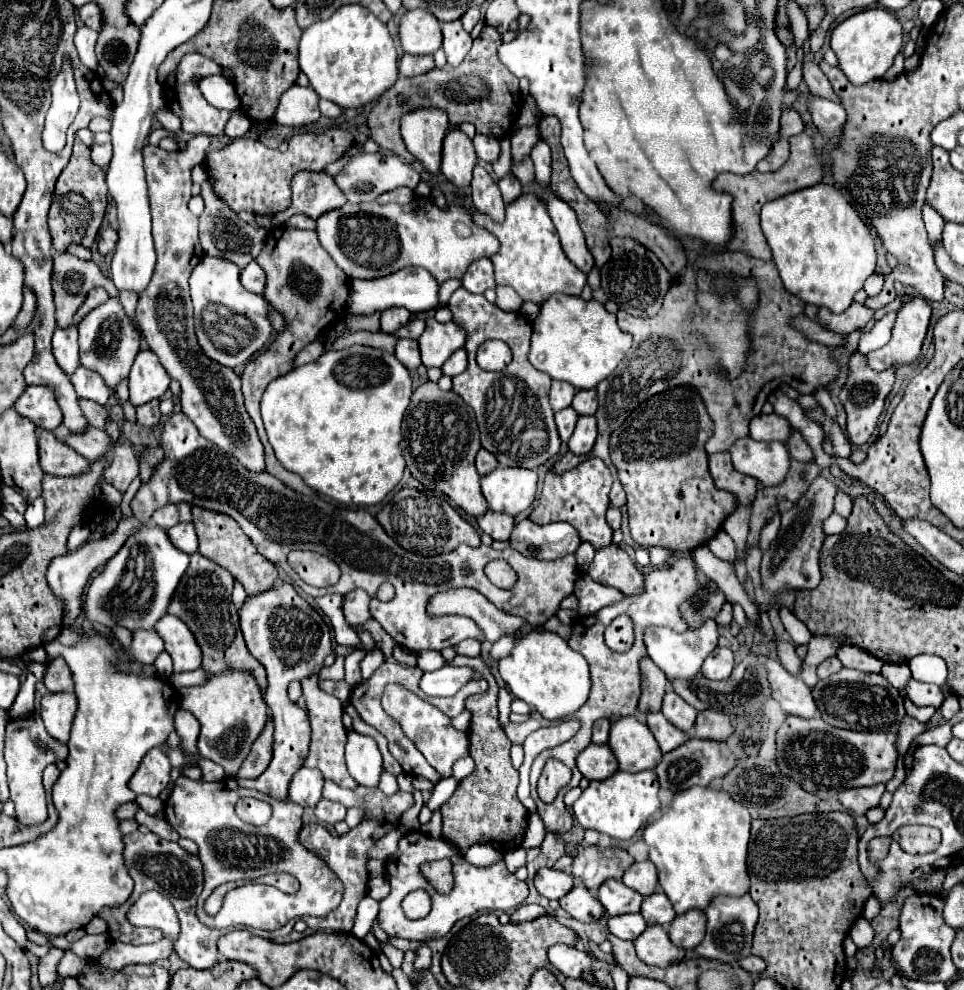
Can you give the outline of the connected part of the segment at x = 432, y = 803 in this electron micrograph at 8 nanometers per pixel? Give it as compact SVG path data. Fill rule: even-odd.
M453 776L443 778L443 780L435 786L435 790L431 792L431 798L425 802L425 808L429 808L431 812L439 810L439 808L451 798L451 794L453 794L455 788L457 788L457 784L459 784L459 782L457 782Z

